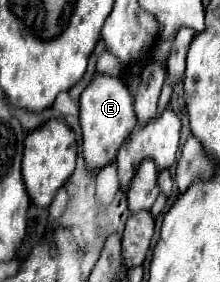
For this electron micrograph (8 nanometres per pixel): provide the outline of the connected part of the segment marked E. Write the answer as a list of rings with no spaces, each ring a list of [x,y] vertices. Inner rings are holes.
[[[96,72],[79,101],[84,160],[88,168],[102,168],[116,158],[118,148],[124,144],[124,140],[130,136],[138,122],[134,114],[134,96],[122,78]]]

